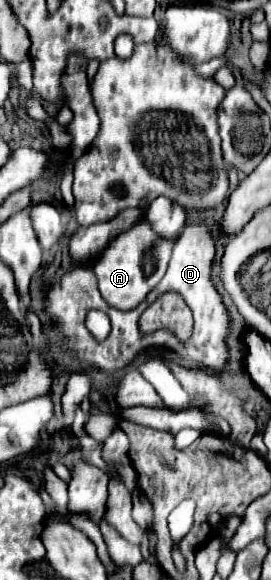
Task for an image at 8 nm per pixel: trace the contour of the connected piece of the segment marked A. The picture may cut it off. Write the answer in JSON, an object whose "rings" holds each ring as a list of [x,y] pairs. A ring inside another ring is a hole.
{"rings":[[[141,217],[131,229],[113,237],[103,247],[101,255],[93,263],[103,299],[123,311],[137,307],[147,297],[147,293],[163,279],[175,241],[177,241],[177,235],[167,239],[167,237],[161,237],[159,233],[155,233],[151,223],[147,223],[145,217]]]}

